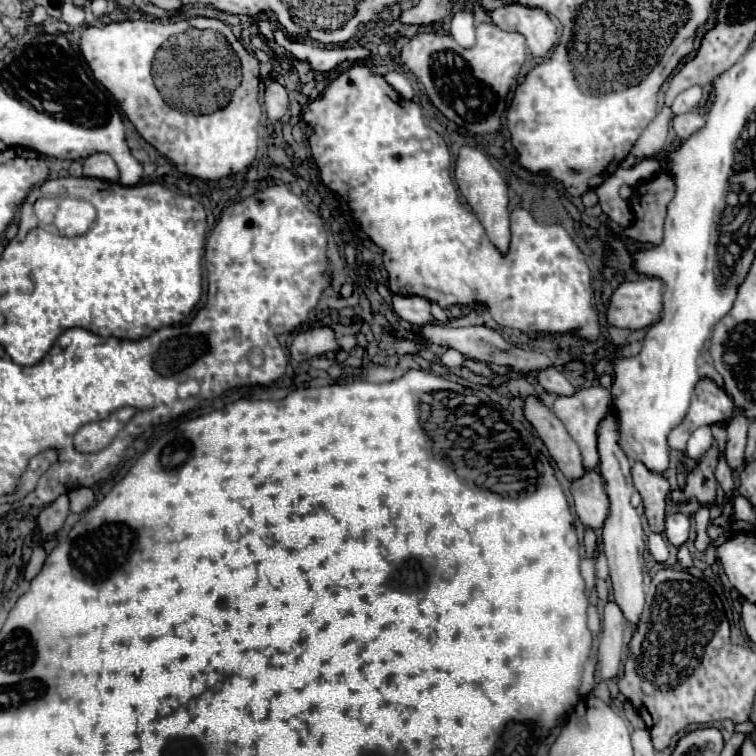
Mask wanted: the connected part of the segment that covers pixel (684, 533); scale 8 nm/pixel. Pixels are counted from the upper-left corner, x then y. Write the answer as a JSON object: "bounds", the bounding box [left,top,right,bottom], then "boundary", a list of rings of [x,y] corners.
{"bounds":[665,514,689,546],"boundary":[[[671,514],[665,520],[665,538],[673,546],[681,546],[689,538],[689,518],[685,514]]]}

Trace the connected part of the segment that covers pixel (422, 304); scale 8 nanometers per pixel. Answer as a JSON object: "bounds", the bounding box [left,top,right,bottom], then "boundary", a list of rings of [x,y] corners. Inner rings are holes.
{"bounds":[393,296,431,322],"boundary":[[[393,296],[393,310],[407,322],[431,322],[431,304],[421,296]]]}

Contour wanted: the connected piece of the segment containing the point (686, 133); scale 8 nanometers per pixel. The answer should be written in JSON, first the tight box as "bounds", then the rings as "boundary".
{"bounds":[673,112,705,138],"boundary":[[[687,112],[687,114],[677,114],[673,116],[673,128],[675,128],[675,134],[679,138],[689,138],[695,130],[699,130],[701,126],[705,124],[705,118],[701,114],[695,114],[695,112]]]}

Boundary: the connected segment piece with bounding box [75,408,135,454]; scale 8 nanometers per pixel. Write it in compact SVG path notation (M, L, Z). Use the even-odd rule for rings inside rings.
M121 408L111 416L107 416L105 420L97 420L93 424L81 426L79 432L75 434L75 448L83 454L103 450L107 444L111 444L111 440L129 422L133 414L135 414L133 408Z

